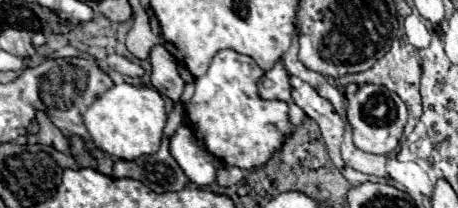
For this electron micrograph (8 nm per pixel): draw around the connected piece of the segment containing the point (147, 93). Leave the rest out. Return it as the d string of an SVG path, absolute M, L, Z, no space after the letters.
M124 82L110 88L86 110L84 124L100 150L120 160L134 160L138 156L158 152L166 118L166 102L156 88L144 84L134 86Z

